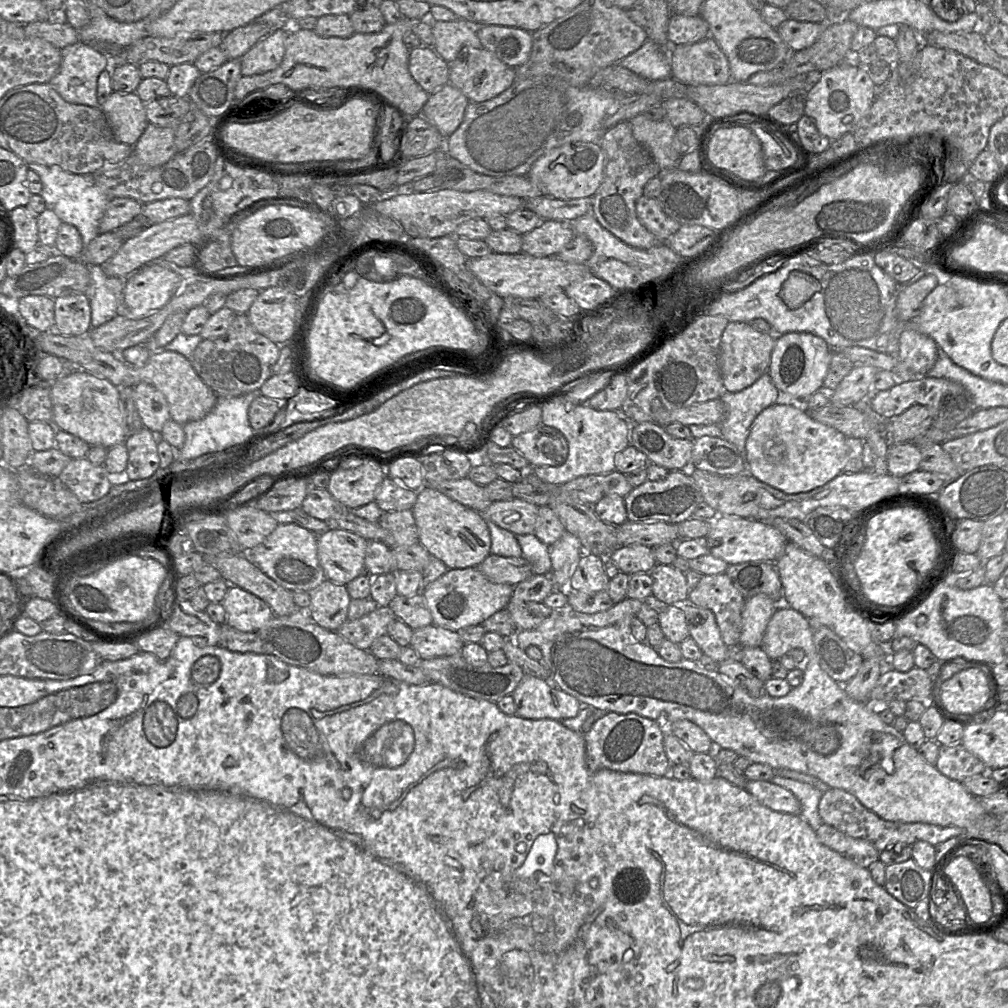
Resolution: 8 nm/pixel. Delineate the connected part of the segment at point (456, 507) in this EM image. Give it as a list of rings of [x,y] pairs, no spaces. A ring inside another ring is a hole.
[[[421,487],[412,513],[418,528],[419,543],[448,569],[477,567],[490,555],[491,538],[484,517],[432,487]]]

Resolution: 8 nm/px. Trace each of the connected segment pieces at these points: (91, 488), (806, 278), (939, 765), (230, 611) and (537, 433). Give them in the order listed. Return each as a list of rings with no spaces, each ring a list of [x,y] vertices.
[[[86,457],[72,459],[58,477],[81,503],[103,498],[114,484],[103,465],[94,465]]]
[[[794,270],[783,282],[780,297],[790,309],[798,309],[819,290],[819,281],[811,275]]]
[[[962,743],[940,745],[934,765],[943,775],[959,782],[963,782],[967,777],[988,771],[983,761],[968,751]]]
[[[230,585],[220,603],[226,612],[225,623],[242,632],[256,632],[274,617],[267,603],[238,586]]]
[[[541,422],[532,430],[513,436],[511,446],[526,458],[531,467],[559,466],[568,456],[564,435]]]

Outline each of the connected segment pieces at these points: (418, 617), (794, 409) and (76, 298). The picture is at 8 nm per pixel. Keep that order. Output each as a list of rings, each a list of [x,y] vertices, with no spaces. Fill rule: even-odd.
[[[421,592],[409,597],[396,595],[388,606],[397,619],[413,630],[433,624],[431,612]]]
[[[797,403],[773,404],[751,425],[745,443],[747,473],[786,494],[809,492],[844,470],[848,454],[846,436],[812,419]]]
[[[70,293],[54,299],[54,331],[64,336],[85,336],[91,326],[91,306],[86,294]]]

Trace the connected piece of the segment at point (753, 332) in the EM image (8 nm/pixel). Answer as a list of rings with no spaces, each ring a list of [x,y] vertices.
[[[729,322],[722,334],[719,357],[725,391],[739,392],[766,373],[774,346],[775,333],[763,333],[746,322]]]

